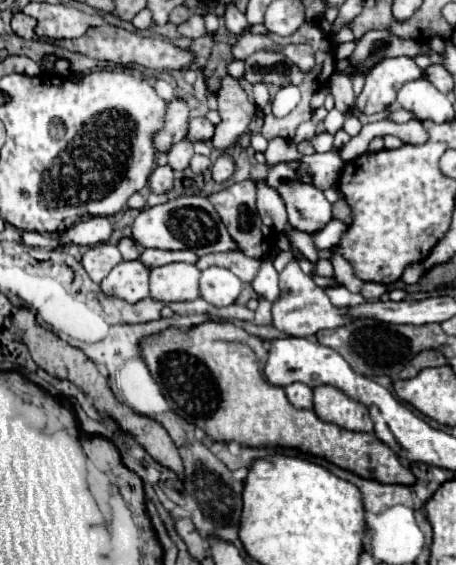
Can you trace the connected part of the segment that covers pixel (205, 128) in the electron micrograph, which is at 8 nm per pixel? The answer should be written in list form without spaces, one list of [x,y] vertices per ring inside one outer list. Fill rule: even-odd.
[[[191,118],[189,122],[189,140],[211,140],[215,126],[207,118]]]

